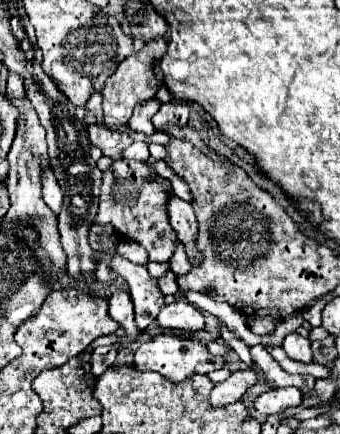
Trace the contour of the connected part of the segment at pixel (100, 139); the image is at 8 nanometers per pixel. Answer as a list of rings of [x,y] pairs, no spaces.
[[[92,125],[88,129],[88,135],[92,145],[100,147],[102,153],[110,159],[120,159],[122,151],[132,143],[132,137],[128,135],[128,131],[110,129],[106,125]]]

